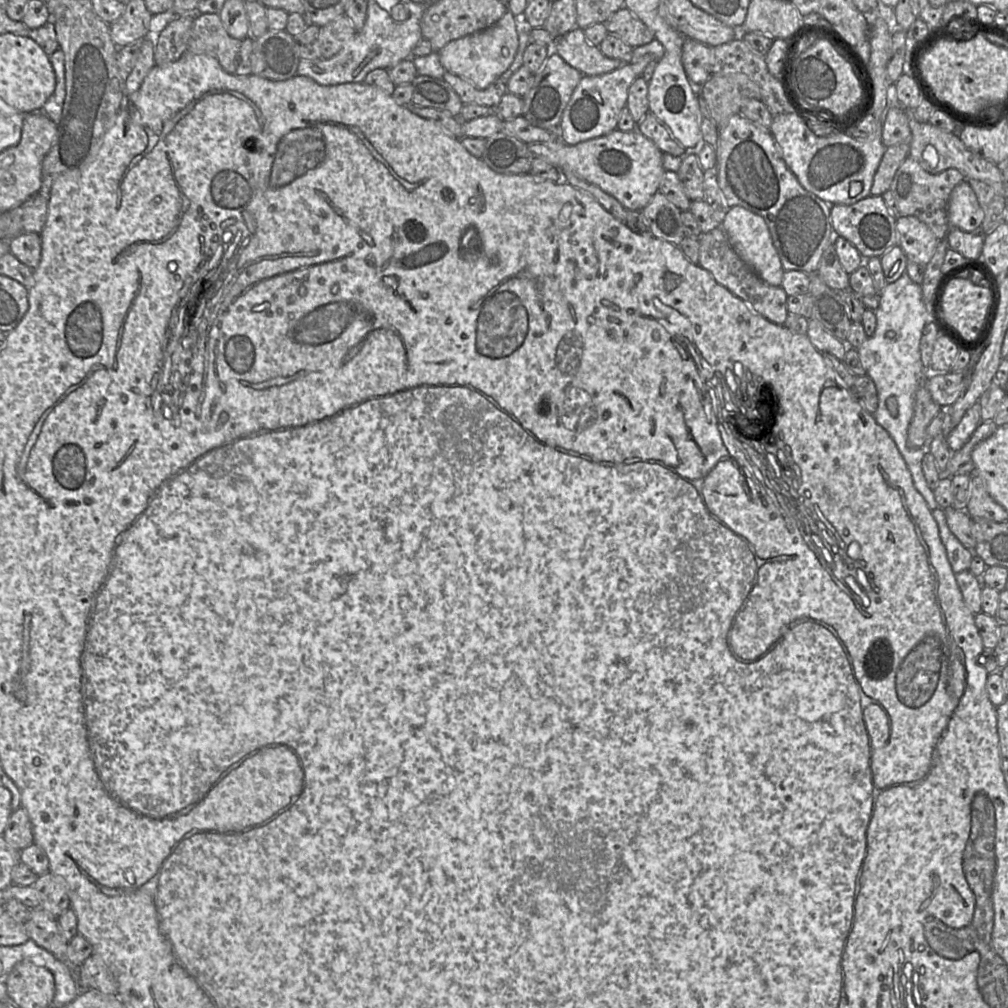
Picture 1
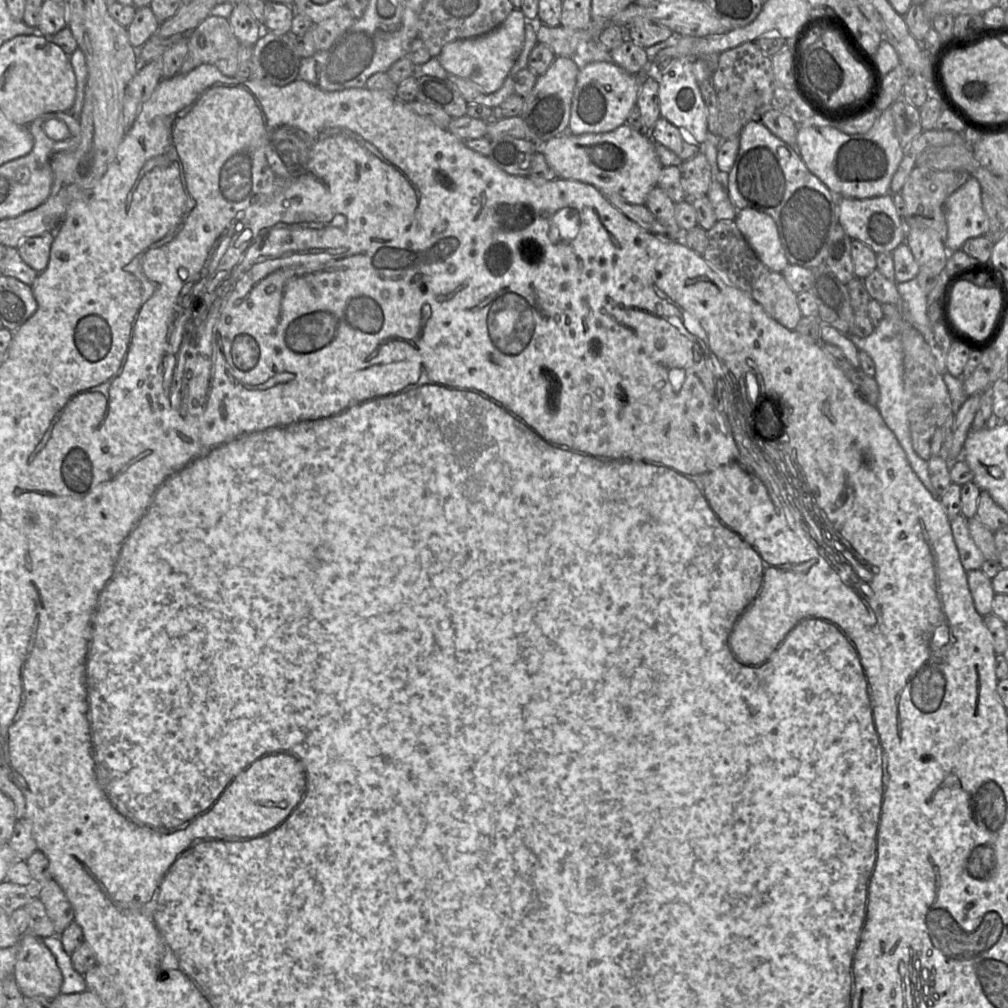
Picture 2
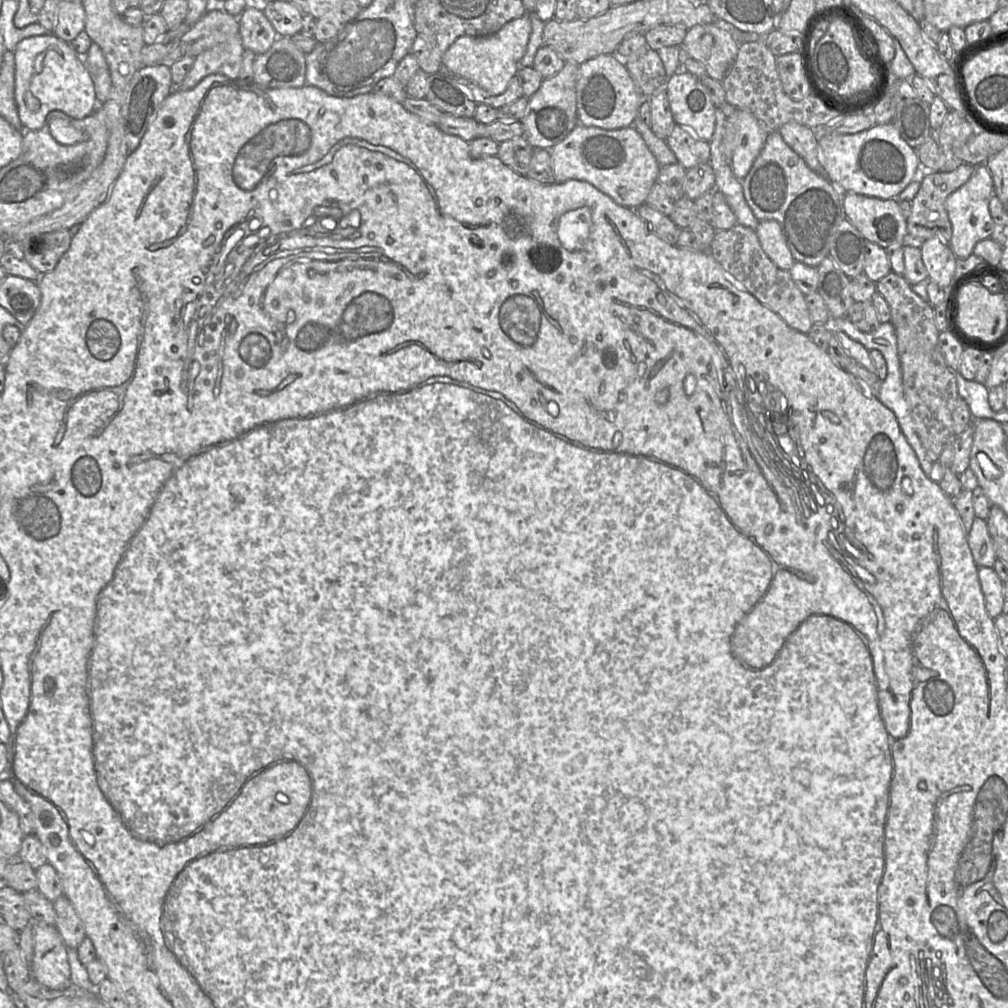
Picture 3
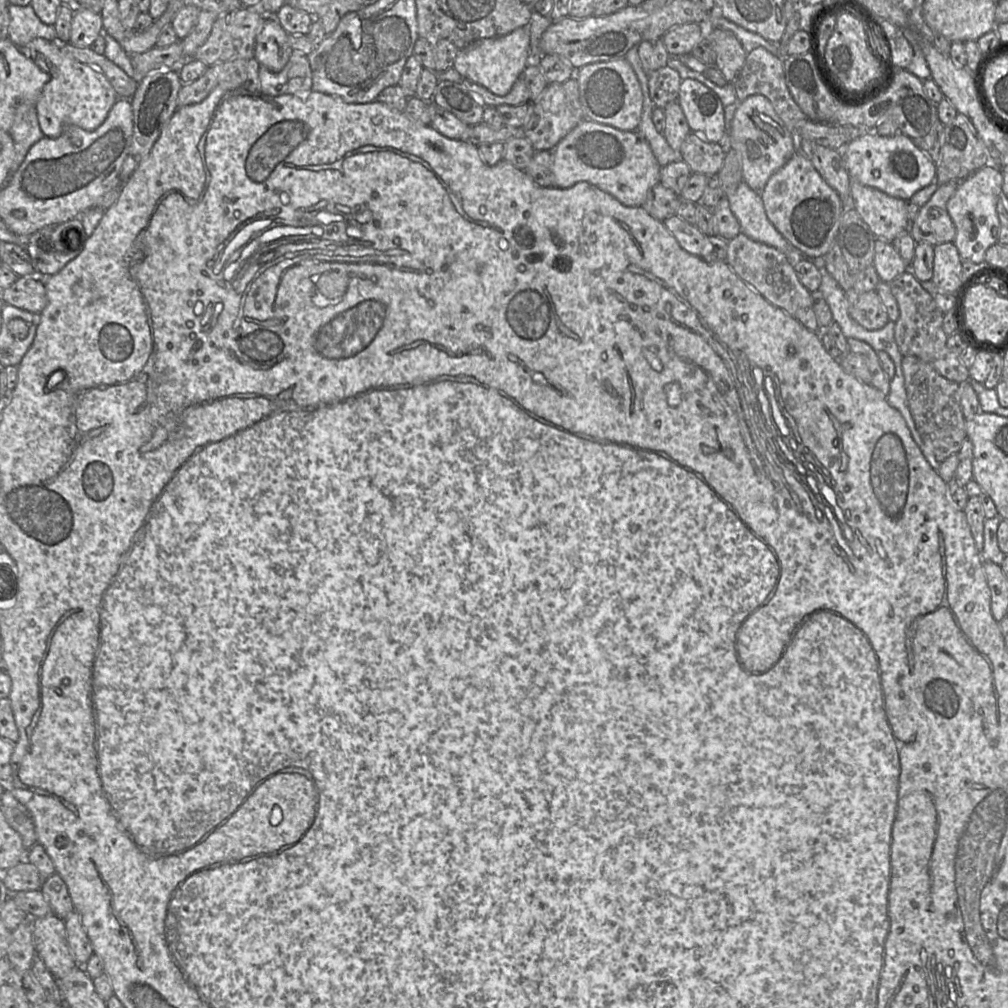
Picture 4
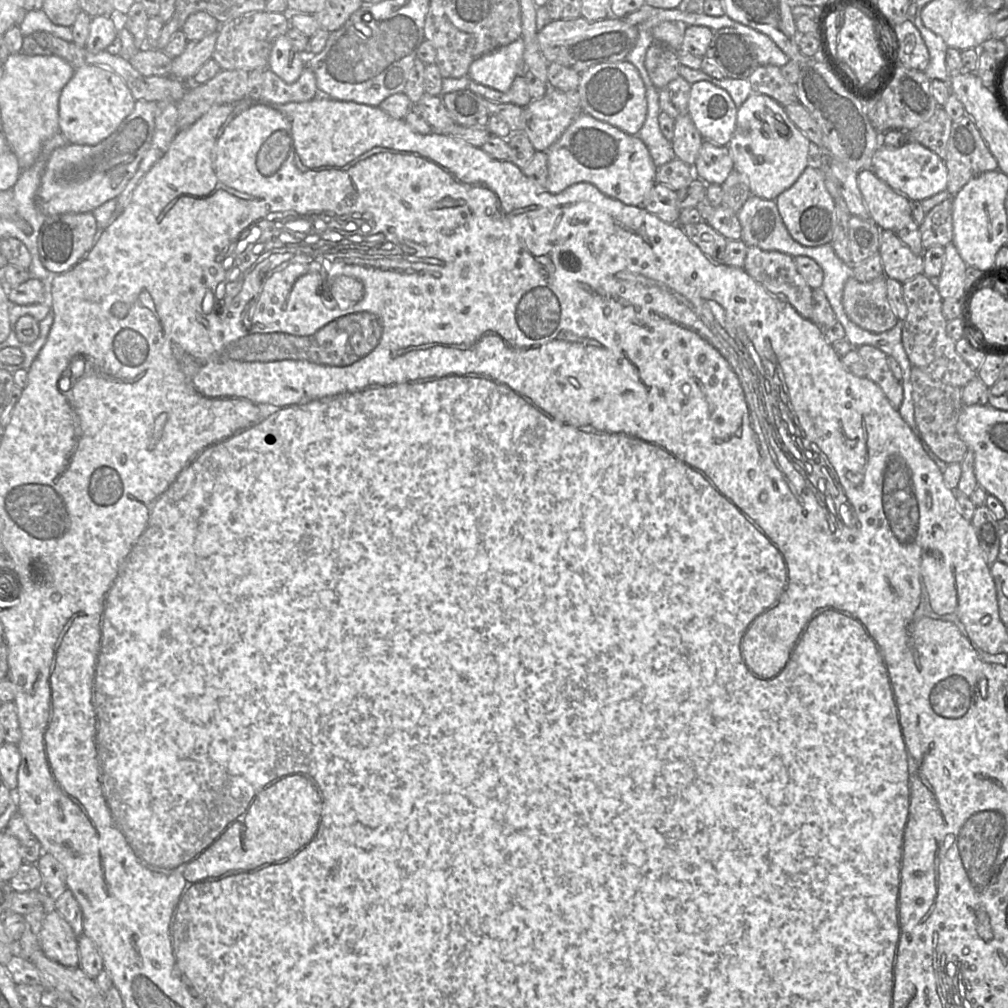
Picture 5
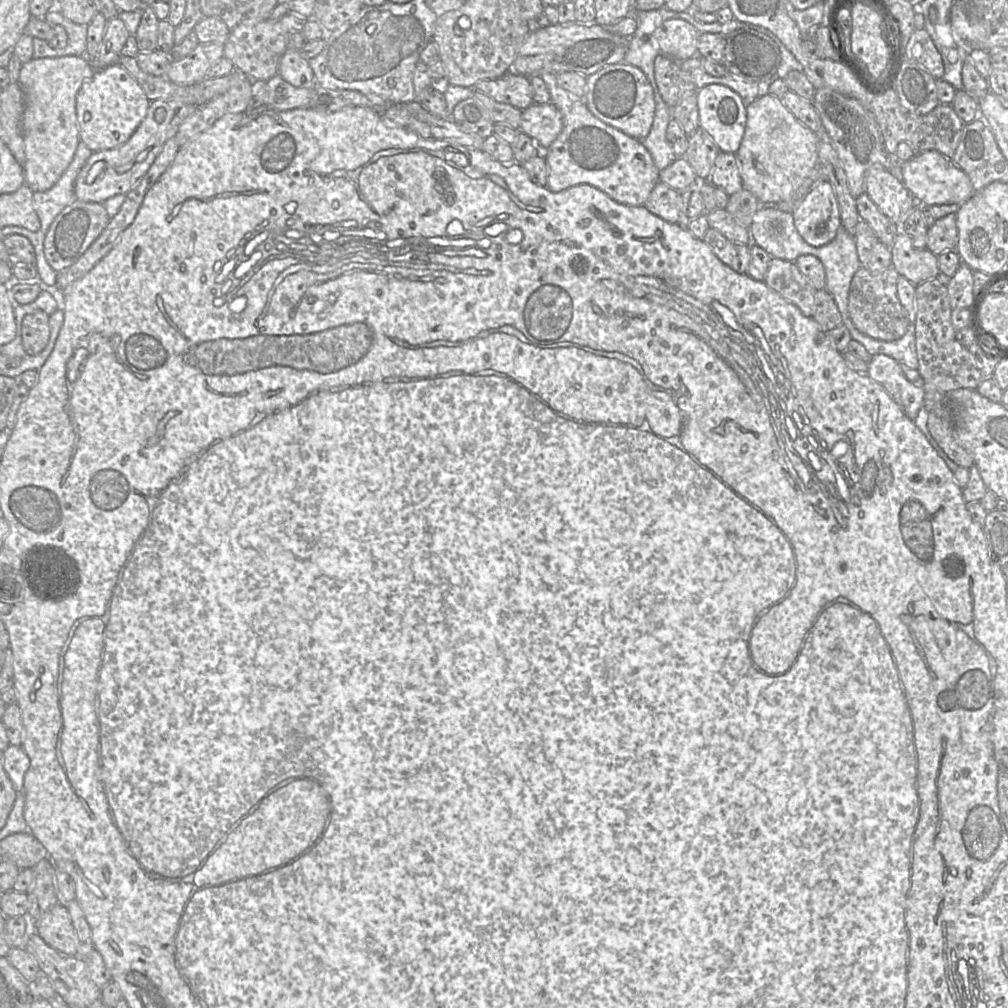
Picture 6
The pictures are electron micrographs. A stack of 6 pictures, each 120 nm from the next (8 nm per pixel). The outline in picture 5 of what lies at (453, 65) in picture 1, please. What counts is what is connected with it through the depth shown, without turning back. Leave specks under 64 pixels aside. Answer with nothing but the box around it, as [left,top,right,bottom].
[468,37,525,92]

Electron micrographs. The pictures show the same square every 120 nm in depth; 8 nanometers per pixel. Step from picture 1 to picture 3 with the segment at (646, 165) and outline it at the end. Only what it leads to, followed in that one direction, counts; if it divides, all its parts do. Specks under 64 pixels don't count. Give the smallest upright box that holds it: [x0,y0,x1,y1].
[550,124,661,209]

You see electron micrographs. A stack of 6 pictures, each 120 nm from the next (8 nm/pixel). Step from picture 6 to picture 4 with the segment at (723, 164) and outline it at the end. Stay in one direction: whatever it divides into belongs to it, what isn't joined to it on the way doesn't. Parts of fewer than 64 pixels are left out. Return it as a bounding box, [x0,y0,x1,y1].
[679,132,726,179]

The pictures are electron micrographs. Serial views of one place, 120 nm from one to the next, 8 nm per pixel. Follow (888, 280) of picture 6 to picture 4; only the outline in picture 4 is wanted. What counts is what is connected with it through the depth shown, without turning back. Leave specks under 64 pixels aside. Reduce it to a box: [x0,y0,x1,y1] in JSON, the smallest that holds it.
[845,288,889,330]

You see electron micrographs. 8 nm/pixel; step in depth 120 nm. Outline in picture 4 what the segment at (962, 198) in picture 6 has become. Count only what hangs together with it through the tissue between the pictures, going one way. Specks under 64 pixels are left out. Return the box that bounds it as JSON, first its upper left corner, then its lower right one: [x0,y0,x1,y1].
[836,132,936,201]

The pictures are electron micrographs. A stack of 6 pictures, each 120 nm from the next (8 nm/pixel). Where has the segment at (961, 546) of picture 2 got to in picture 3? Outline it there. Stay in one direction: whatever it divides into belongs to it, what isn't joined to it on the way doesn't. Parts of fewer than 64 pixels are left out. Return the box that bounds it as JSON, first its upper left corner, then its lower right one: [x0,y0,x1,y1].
[967,517,997,567]

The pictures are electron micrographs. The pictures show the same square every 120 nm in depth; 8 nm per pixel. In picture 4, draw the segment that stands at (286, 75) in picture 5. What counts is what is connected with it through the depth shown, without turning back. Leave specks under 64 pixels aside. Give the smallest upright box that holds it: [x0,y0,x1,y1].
[255,16,293,72]

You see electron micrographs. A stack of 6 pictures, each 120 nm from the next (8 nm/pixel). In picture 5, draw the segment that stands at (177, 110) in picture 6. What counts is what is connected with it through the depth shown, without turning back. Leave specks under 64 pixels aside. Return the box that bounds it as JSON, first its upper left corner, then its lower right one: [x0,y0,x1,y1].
[37,100,157,217]

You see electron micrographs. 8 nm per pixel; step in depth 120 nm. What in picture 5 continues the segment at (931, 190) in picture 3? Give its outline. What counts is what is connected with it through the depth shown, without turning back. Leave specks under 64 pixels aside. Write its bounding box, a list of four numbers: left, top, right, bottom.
[919,198,952,249]

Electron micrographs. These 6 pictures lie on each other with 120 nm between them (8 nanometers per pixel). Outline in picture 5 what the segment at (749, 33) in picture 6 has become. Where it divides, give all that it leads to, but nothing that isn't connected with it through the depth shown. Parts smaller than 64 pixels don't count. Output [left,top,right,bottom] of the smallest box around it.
[705,28,768,79]

